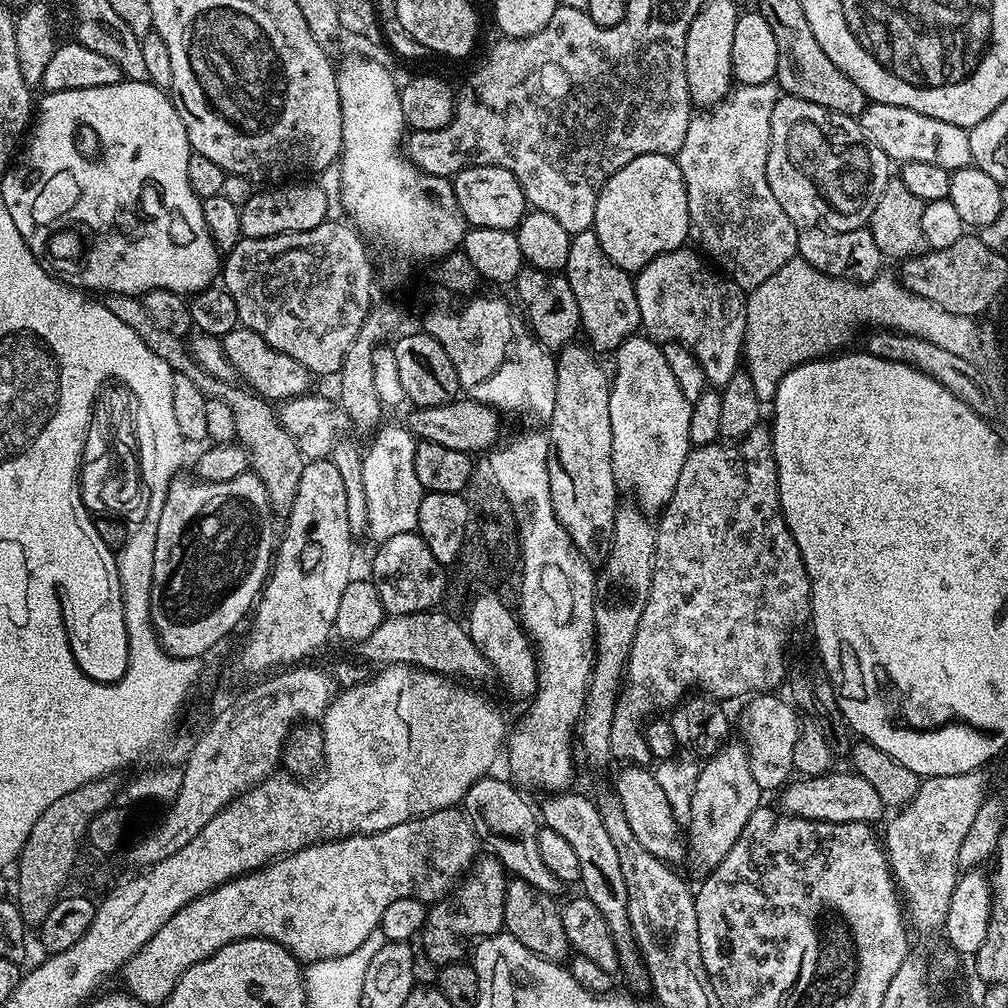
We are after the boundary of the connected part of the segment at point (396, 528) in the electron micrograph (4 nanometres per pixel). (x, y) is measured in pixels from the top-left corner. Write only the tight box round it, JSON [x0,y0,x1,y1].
[362,424,425,542]

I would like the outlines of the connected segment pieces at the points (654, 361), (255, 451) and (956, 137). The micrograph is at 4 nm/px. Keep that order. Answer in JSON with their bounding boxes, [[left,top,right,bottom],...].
[[610,334,693,513],[102,292,306,518],[858,102,972,173]]

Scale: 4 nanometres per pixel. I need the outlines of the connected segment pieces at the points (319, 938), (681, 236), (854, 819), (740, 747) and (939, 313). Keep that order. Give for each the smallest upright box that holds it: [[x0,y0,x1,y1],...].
[[122,807,478,1006],[594,154,689,274],[779,770,886,824],[686,743,762,878],[744,256,995,404]]

